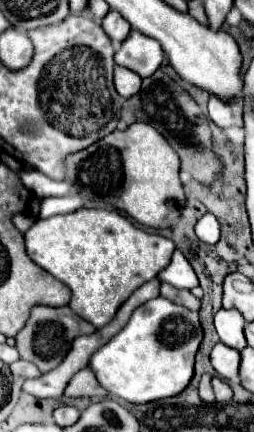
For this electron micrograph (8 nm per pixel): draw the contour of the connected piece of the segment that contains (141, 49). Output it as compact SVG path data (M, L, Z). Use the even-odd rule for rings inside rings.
M133 30L115 54L115 64L137 72L141 78L151 76L163 62L163 50L157 40Z

